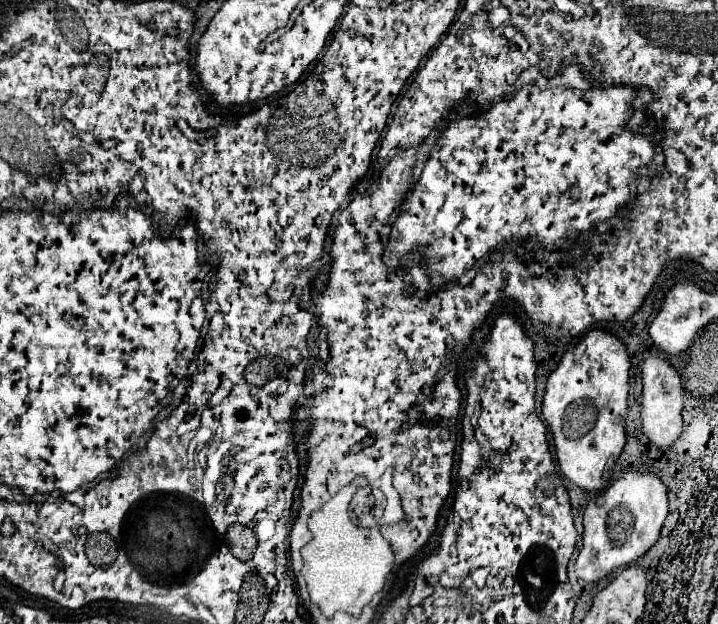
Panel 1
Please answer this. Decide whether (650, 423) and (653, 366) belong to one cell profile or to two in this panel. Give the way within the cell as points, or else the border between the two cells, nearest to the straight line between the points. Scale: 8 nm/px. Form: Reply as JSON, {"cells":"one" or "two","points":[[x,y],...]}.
{"cells":"one","points":[[648,402]]}

